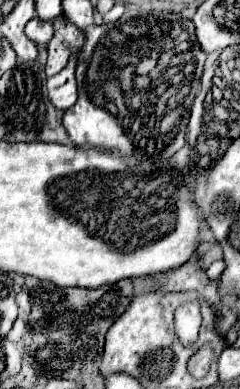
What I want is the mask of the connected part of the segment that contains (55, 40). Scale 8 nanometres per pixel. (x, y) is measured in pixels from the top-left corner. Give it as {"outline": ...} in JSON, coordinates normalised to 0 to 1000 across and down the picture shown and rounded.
{"outline":[[[242,41],[225,51],[225,93],[192,113],[192,123],[200,123],[192,190],[225,195],[250,180],[267,180],[300,129],[308,123],[342,123],[350,103],[358,103],[358,93],[350,93],[350,82],[325,67],[283,57],[267,41]]]}

